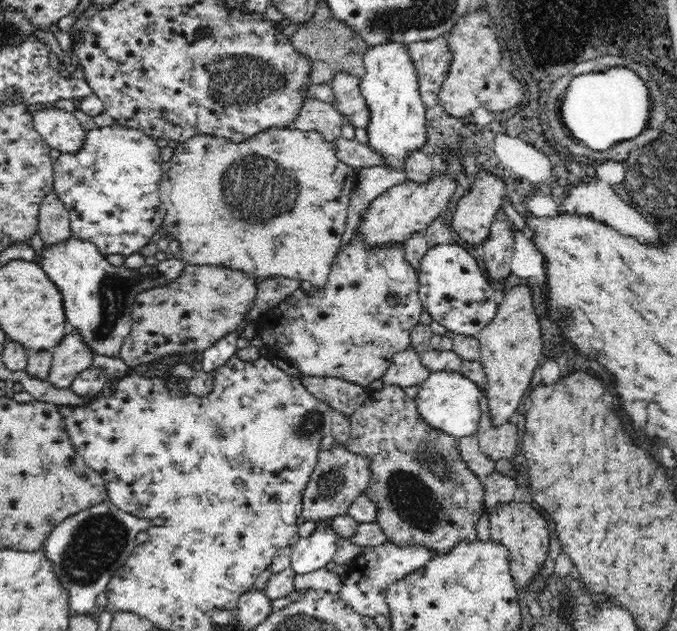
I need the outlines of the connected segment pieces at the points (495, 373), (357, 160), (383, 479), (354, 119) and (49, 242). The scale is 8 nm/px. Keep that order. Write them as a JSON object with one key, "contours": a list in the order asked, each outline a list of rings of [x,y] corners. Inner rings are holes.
{"contours":[[[[528,283],[512,286],[498,305],[496,316],[487,328],[475,335],[480,341],[481,362],[487,376],[483,391],[488,397],[492,426],[499,427],[519,410],[520,402],[530,388],[532,375],[542,356],[542,330]]],[[[340,136],[334,140],[334,147],[340,162],[355,169],[382,166],[380,155],[376,155],[376,151],[372,151],[372,147],[368,144]]],[[[384,385],[381,389],[370,391],[366,397],[366,400],[362,402],[362,405],[349,416],[350,419],[350,433],[348,440],[345,443],[345,448],[354,454],[360,454],[364,458],[368,459],[369,462],[369,482],[364,494],[368,495],[368,499],[373,503],[376,503],[376,523],[380,525],[380,530],[386,535],[388,542],[400,545],[401,547],[406,546],[422,546],[428,547],[432,551],[433,557],[437,555],[443,555],[450,551],[452,547],[455,547],[460,542],[472,542],[476,540],[476,524],[478,518],[485,512],[484,508],[484,485],[468,465],[464,463],[464,459],[460,457],[460,451],[458,451],[457,438],[447,435],[442,431],[434,429],[434,427],[428,426],[428,423],[424,422],[424,419],[420,418],[417,414],[417,405],[414,399],[406,395],[404,389],[398,385]],[[462,490],[464,492],[464,500],[458,502],[454,496],[456,492]]],[[[342,71],[332,78],[332,88],[336,102],[334,107],[340,115],[349,118],[349,122],[358,128],[368,126],[368,105],[364,104],[364,96],[360,95],[360,78]]],[[[53,190],[40,203],[38,233],[46,247],[55,246],[56,243],[72,237],[68,209]]]]}

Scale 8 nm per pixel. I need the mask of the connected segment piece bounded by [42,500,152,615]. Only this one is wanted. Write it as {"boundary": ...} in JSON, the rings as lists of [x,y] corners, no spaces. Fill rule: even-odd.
{"boundary":[[[108,500],[69,516],[54,527],[42,549],[54,564],[60,584],[69,592],[69,608],[79,615],[97,611],[96,598],[128,560],[132,550],[140,547],[136,534],[150,526],[152,524],[147,517],[124,512]]]}

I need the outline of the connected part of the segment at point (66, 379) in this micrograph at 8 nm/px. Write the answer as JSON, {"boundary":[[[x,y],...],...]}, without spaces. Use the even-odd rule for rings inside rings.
{"boundary":[[[71,330],[52,349],[52,366],[48,370],[48,383],[56,388],[68,388],[80,372],[92,367],[94,351],[84,346],[81,336]]]}

